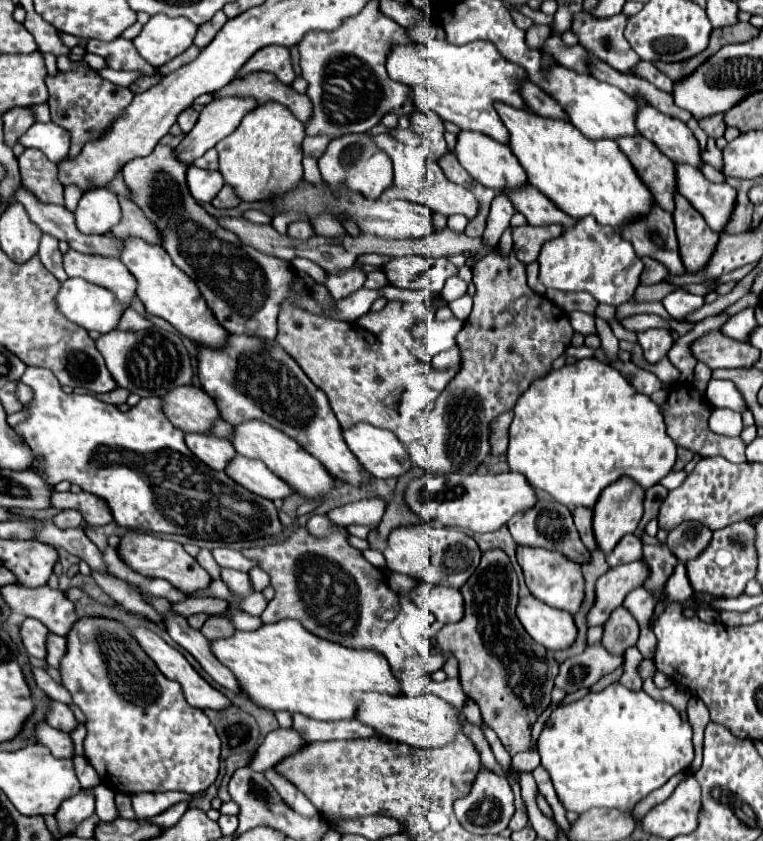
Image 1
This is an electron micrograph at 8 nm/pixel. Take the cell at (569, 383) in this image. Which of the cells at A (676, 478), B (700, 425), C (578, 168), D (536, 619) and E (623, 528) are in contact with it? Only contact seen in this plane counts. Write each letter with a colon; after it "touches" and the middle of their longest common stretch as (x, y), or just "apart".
A: touches (665, 475)
B: touches (666, 426)
C: apart
D: apart
E: touches (614, 483)

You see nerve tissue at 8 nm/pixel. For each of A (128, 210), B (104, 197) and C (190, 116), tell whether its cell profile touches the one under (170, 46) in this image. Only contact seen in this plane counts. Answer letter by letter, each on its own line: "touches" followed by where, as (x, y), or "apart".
A: apart
B: apart
C: apart

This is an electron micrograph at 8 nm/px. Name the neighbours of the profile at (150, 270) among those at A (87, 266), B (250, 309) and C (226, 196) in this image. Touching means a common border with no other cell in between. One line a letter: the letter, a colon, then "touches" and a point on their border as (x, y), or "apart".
A: touches (131, 274)
B: touches (197, 288)
C: apart

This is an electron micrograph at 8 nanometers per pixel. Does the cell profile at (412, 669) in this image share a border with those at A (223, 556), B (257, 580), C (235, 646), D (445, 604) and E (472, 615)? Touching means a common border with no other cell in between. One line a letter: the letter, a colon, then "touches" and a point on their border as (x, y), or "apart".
A: touches (249, 557)
B: touches (267, 574)
C: touches (345, 647)
D: touches (423, 608)
E: touches (435, 645)

